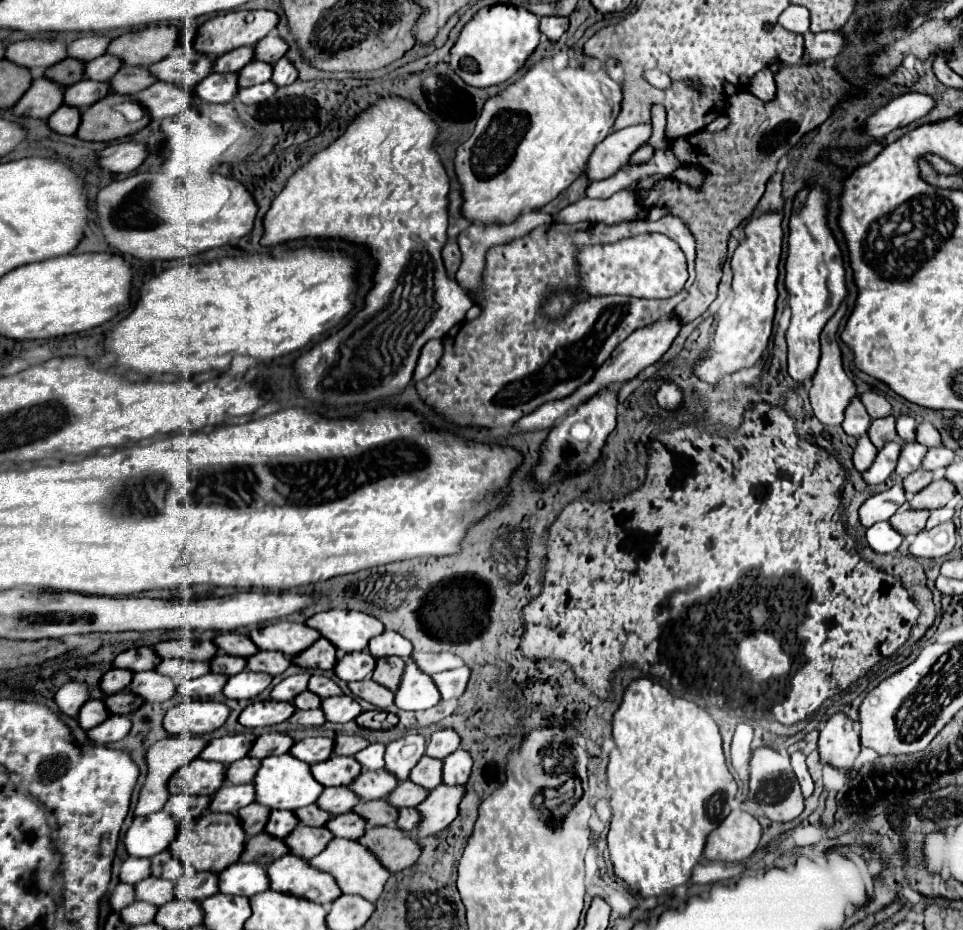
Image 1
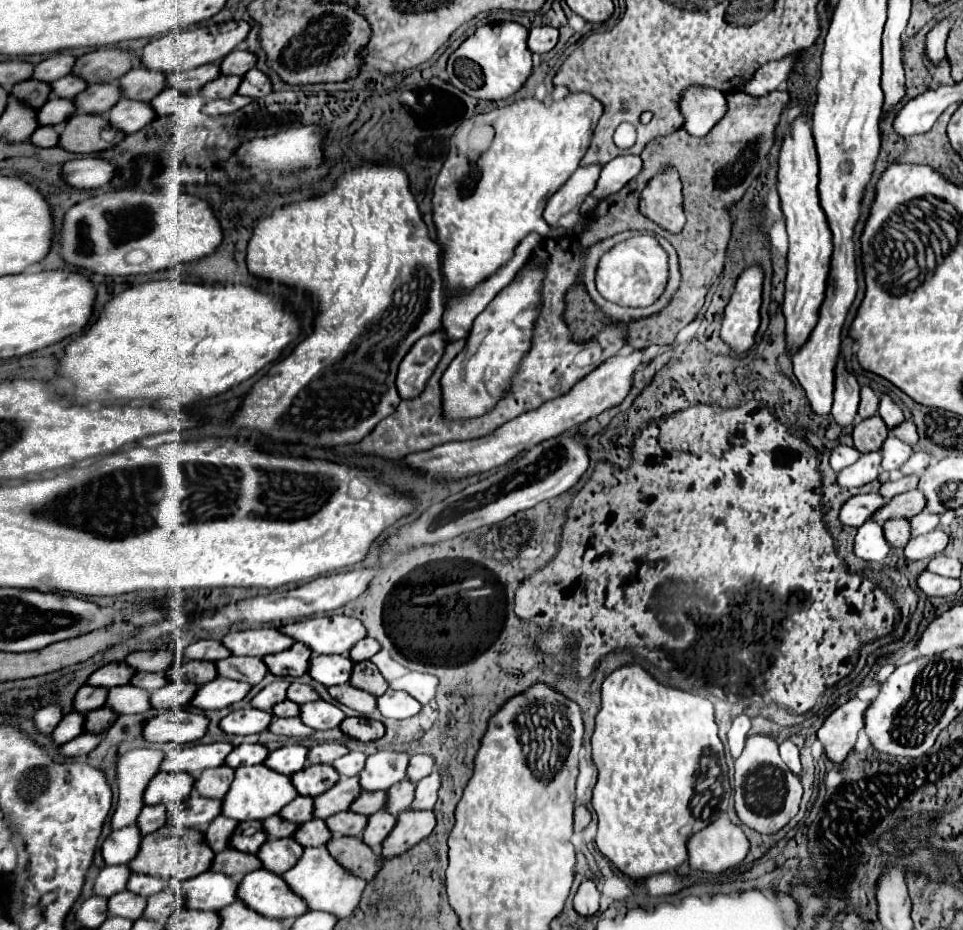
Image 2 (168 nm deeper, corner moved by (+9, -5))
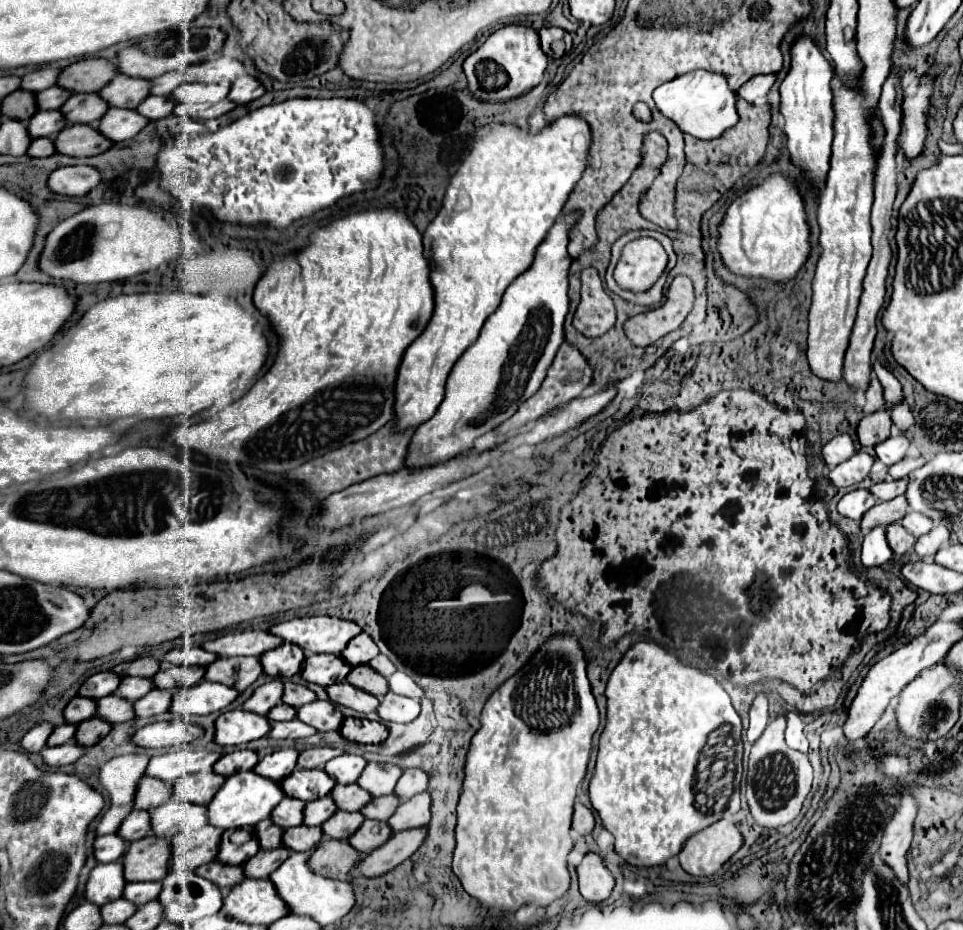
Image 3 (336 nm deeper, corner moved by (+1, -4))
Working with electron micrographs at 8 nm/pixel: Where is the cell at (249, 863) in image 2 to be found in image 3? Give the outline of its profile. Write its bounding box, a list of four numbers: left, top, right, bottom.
[199,862,245,890]

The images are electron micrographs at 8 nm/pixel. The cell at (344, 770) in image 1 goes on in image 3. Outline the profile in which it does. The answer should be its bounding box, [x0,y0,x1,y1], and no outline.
[279,770,335,802]

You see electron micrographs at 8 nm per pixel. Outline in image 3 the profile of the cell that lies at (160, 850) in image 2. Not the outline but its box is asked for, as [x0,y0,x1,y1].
[123,836,171,882]

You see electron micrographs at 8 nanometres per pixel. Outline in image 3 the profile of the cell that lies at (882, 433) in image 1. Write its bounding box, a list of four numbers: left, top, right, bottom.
[857,408,891,448]

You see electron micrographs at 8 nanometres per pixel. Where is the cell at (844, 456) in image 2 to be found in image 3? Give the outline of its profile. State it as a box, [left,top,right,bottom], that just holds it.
[821,434,855,468]

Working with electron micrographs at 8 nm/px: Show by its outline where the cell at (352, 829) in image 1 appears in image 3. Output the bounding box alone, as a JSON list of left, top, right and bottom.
[281,826,323,852]

